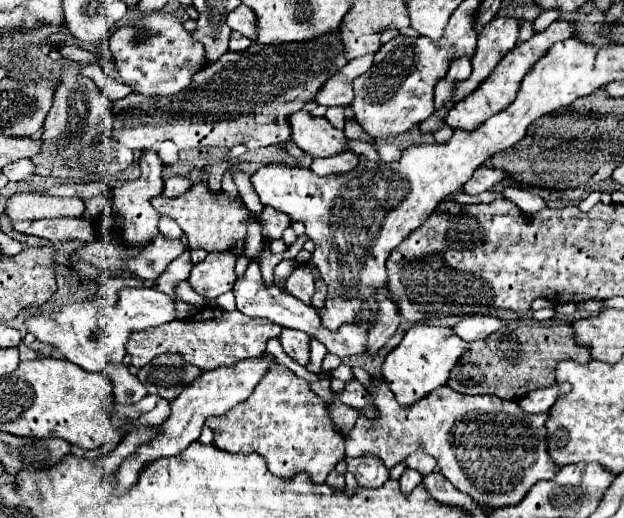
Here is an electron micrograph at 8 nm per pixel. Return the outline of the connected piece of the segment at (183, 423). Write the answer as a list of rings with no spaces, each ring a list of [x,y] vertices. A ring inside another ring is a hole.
[[[264,353],[262,357],[254,357],[254,359],[244,359],[238,361],[234,365],[222,365],[214,371],[206,371],[198,377],[198,381],[194,381],[194,385],[190,385],[190,389],[184,389],[182,395],[178,395],[174,401],[170,401],[170,417],[162,423],[162,433],[158,437],[154,437],[148,445],[140,447],[132,457],[128,457],[120,469],[118,469],[118,485],[120,491],[130,489],[130,485],[136,481],[140,469],[146,465],[146,461],[158,459],[158,457],[170,457],[170,455],[178,455],[182,449],[186,449],[192,441],[196,441],[200,437],[200,429],[204,425],[204,421],[208,417],[218,417],[224,415],[228,409],[232,409],[236,403],[242,403],[250,397],[250,393],[254,391],[254,387],[260,383],[260,379],[270,371],[270,367],[276,363],[274,355]]]

